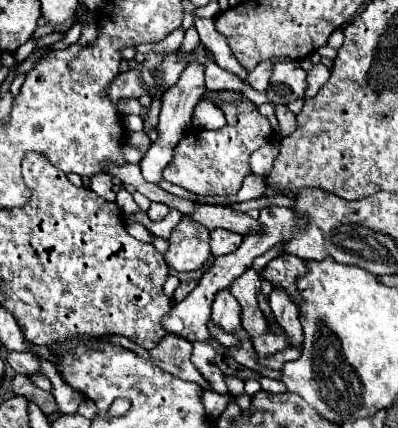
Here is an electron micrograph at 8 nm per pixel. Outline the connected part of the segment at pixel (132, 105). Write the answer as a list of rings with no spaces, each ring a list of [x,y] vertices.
[[[126,99],[118,105],[120,115],[140,115],[140,103],[136,99]]]

